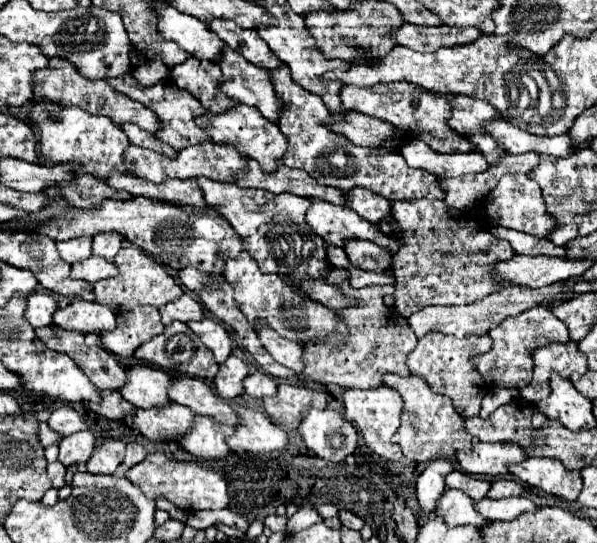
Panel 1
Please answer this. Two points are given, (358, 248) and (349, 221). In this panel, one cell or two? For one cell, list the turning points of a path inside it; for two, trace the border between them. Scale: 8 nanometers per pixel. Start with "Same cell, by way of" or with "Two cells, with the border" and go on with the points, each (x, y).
Two cells, with the border (343, 248), (343, 242), (346, 239), (357, 237), (374, 241), (374, 243), (382, 247), (387, 247), (387, 250), (390, 250), (393, 254)

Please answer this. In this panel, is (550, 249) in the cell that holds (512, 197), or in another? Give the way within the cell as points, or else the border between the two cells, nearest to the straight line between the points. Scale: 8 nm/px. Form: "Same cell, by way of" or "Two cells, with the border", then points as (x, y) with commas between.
Two cells, with the border (488, 227), (500, 226), (542, 239), (549, 238)

